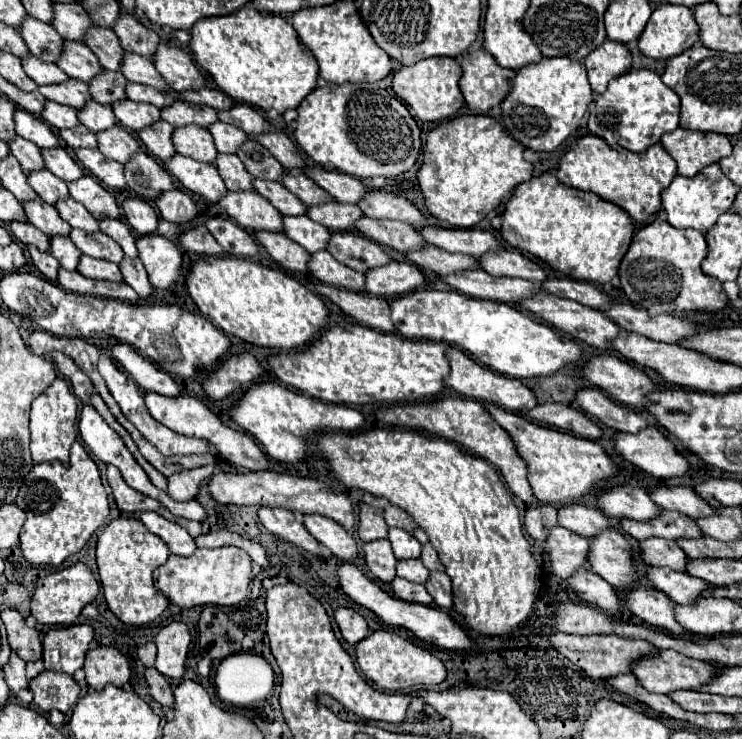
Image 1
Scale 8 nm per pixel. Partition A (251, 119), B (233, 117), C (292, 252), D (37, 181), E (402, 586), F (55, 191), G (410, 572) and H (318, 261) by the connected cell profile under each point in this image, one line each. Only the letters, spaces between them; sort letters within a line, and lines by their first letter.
A B
C
D F
E
G
H

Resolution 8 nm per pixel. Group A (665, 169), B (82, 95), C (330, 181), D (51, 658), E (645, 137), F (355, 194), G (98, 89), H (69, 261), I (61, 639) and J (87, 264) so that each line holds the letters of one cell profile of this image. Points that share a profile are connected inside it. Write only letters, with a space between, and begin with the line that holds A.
A
B
C F
D I
E
G
H
J

